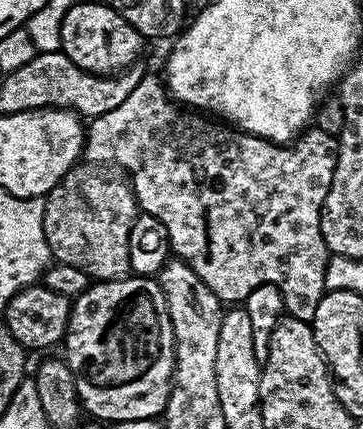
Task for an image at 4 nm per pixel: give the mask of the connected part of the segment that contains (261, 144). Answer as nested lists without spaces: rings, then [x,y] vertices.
[[[147,73],[137,85],[137,89],[133,89],[133,93],[129,93],[129,97],[125,97],[125,102],[122,105],[117,105],[117,109],[109,109],[109,113],[94,116],[86,124],[82,158],[91,165],[102,165],[107,169],[124,167],[128,171],[126,174],[129,176],[131,190],[135,192],[138,210],[142,214],[157,217],[157,221],[161,221],[161,225],[165,225],[165,233],[169,233],[172,252],[184,263],[188,263],[193,269],[193,273],[197,273],[197,277],[201,277],[201,281],[205,281],[207,288],[219,298],[220,304],[242,304],[249,297],[249,293],[253,293],[253,289],[268,283],[283,294],[283,305],[290,318],[311,323],[317,313],[317,305],[327,291],[325,273],[329,252],[325,245],[325,237],[321,237],[321,209],[325,205],[325,193],[329,193],[329,185],[333,181],[333,169],[337,169],[338,152],[338,138],[325,133],[314,125],[308,126],[298,138],[290,143],[271,143],[268,139],[262,139],[256,135],[240,134],[238,130],[232,129],[222,122],[212,121],[210,118],[176,103],[171,98],[164,80],[160,76],[158,79],[157,76]]]

